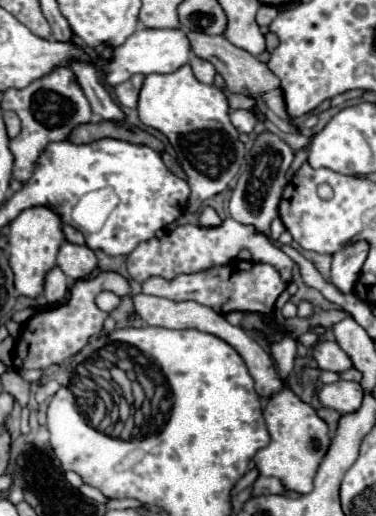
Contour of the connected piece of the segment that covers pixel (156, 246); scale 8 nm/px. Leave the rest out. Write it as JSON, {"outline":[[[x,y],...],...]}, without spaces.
{"outline":[[[225,219],[219,227],[199,227],[199,225],[179,225],[173,231],[143,241],[137,245],[137,249],[133,249],[127,255],[127,271],[129,275],[137,281],[137,283],[145,283],[149,277],[163,277],[167,281],[179,277],[179,275],[191,275],[191,273],[203,273],[221,265],[229,265],[231,259],[235,259],[239,255],[241,249],[247,249],[253,255],[253,261],[259,263],[271,263],[283,281],[291,281],[291,269],[293,269],[293,261],[281,251],[277,249],[263,231],[259,231],[255,225],[243,225],[235,219]]]}

